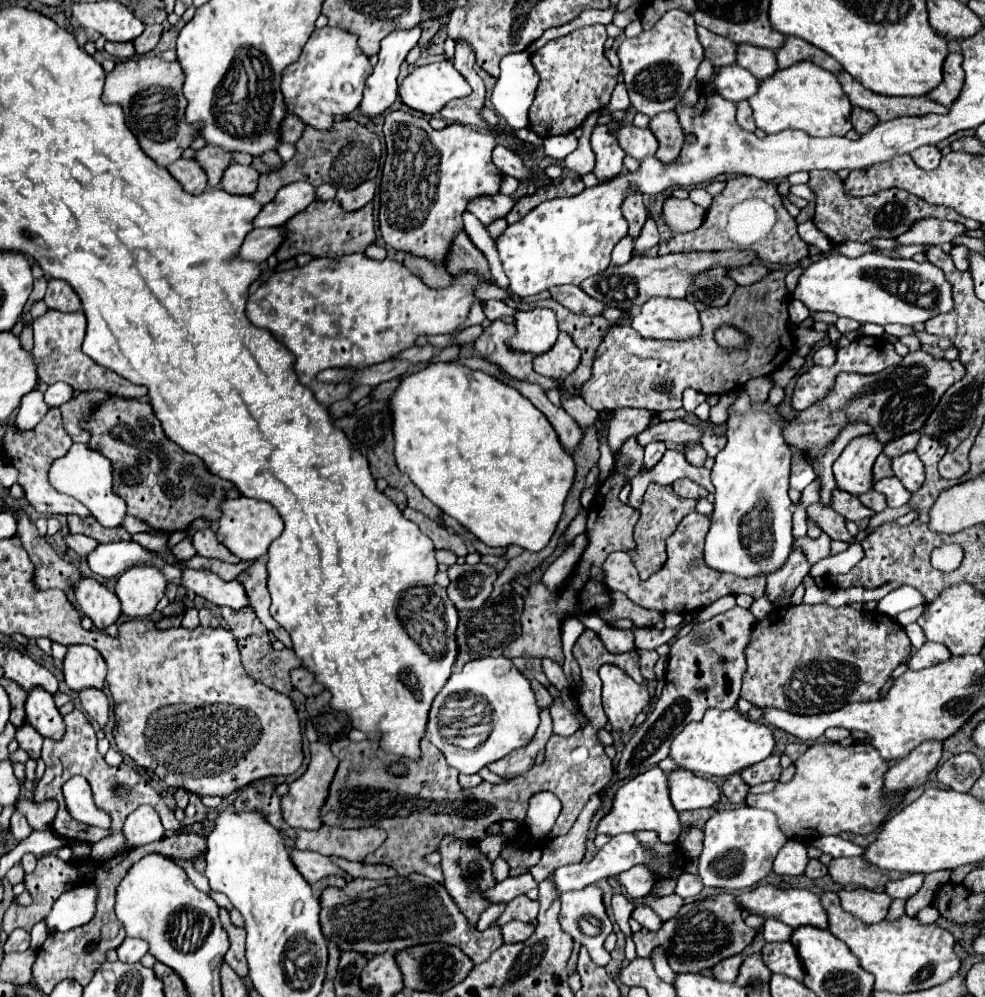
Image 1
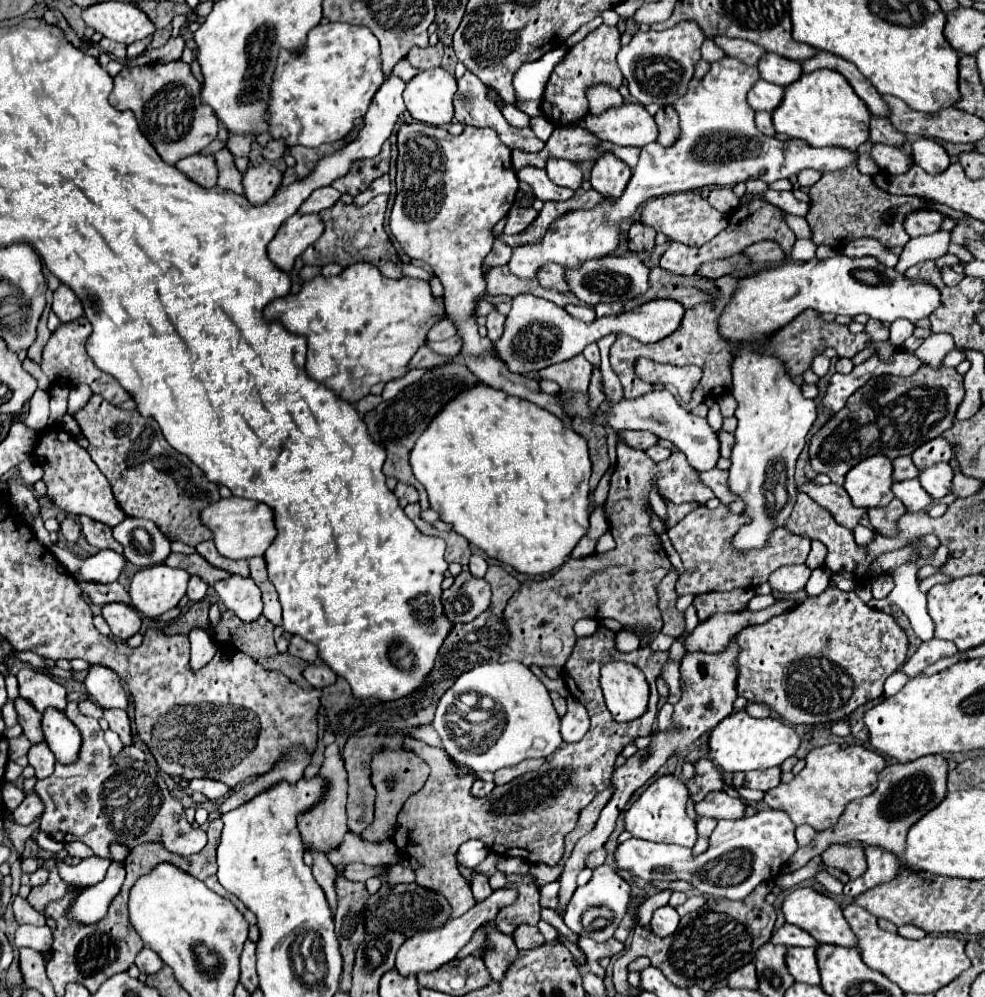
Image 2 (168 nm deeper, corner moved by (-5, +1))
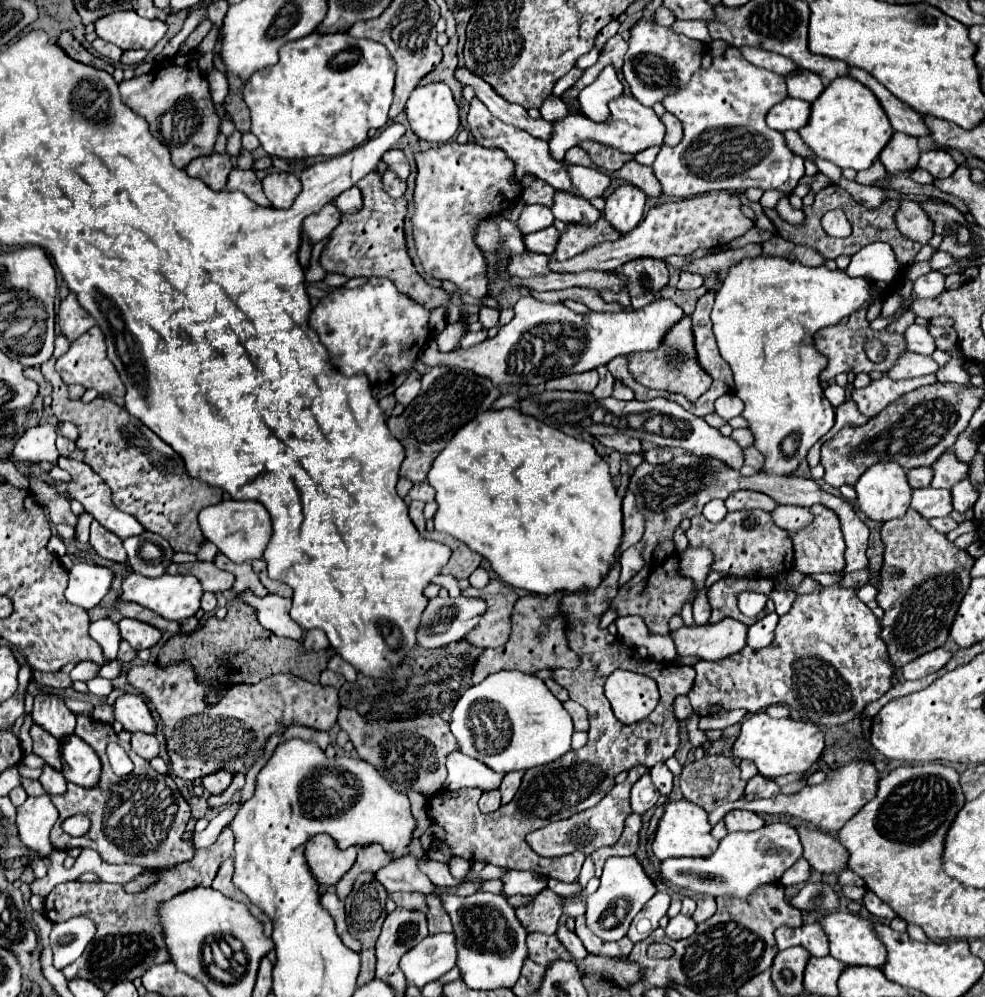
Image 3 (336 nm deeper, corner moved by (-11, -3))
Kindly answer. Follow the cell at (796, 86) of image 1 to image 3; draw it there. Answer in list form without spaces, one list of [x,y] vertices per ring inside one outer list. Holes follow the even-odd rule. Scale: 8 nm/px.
[[[845,76],[833,80],[821,98],[813,102],[809,124],[801,128],[799,134],[817,156],[837,164],[839,168],[853,168],[859,172],[873,166],[881,150],[891,140],[893,128],[873,92],[855,78]]]

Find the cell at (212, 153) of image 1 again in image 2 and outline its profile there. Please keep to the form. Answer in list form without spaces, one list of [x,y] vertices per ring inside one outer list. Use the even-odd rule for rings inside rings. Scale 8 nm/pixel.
[[[221,148],[219,152],[215,152],[215,162],[217,162],[217,170],[219,170],[219,182],[217,182],[217,186],[241,194],[243,192],[241,174],[235,168],[233,154],[227,148]]]

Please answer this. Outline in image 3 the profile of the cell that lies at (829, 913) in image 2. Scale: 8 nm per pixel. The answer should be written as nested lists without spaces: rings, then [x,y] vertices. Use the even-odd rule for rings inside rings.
[[[831,912],[827,916],[819,918],[819,924],[825,928],[829,942],[831,942],[831,956],[841,960],[847,966],[873,966],[883,968],[887,962],[887,950],[885,944],[875,936],[875,926],[871,920],[861,918],[851,912]]]

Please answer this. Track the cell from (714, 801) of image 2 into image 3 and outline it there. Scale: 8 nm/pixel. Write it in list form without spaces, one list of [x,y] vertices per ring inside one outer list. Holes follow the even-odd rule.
[[[735,810],[725,816],[725,824],[727,824],[727,832],[751,832],[763,828],[765,820],[755,812]]]

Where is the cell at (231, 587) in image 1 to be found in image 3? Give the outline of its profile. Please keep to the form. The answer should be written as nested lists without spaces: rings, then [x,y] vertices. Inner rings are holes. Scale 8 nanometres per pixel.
[[[243,592],[239,596],[257,610],[257,618],[263,624],[263,628],[271,630],[275,636],[303,640],[303,634],[305,634],[303,628],[295,624],[289,616],[291,598],[281,598],[275,594],[267,594],[265,598],[259,598],[253,592]]]

